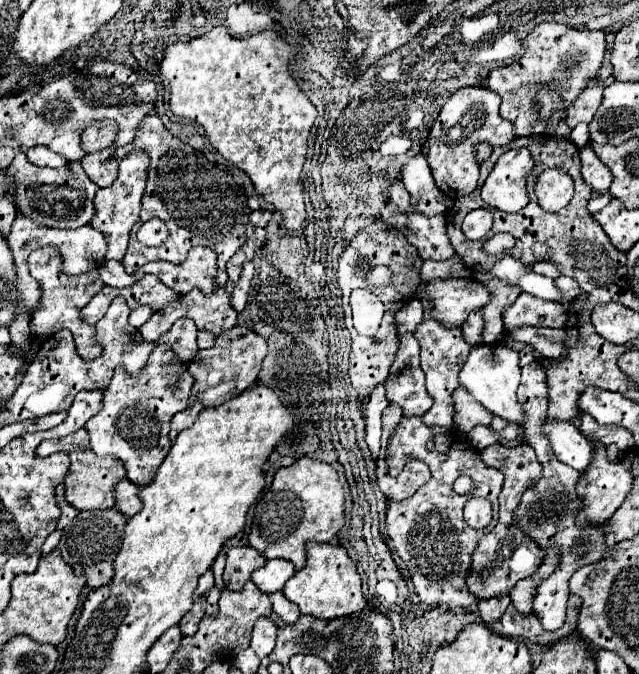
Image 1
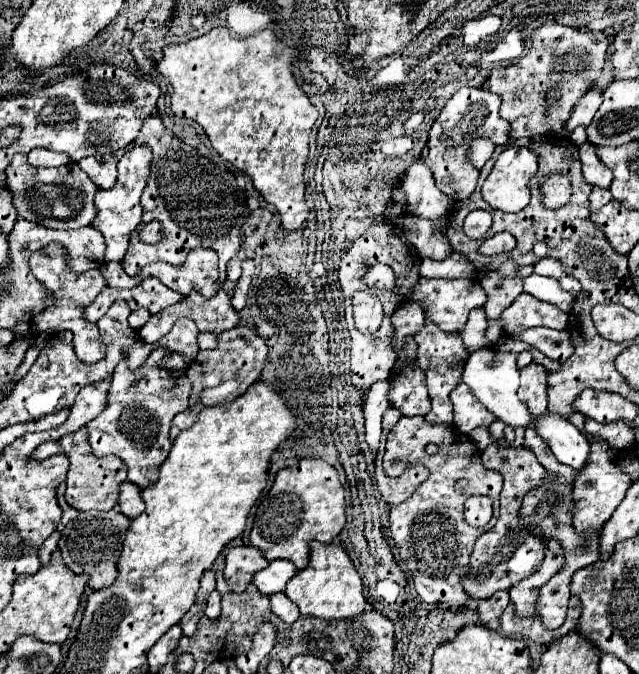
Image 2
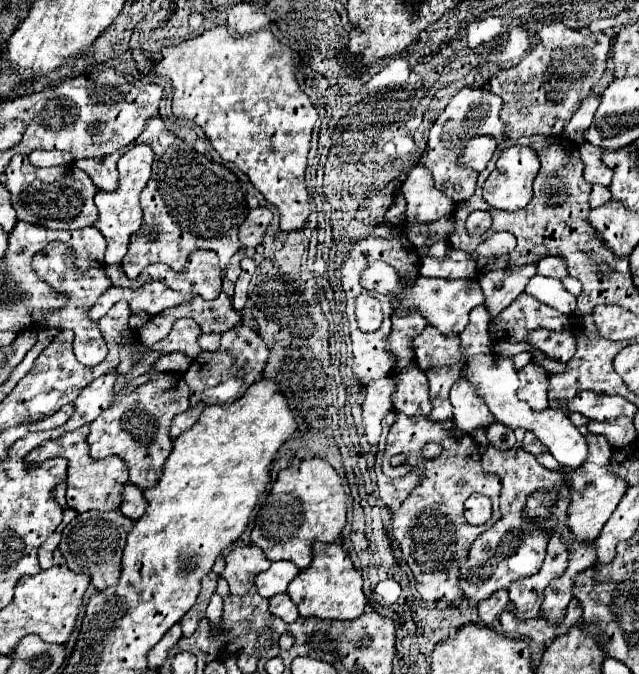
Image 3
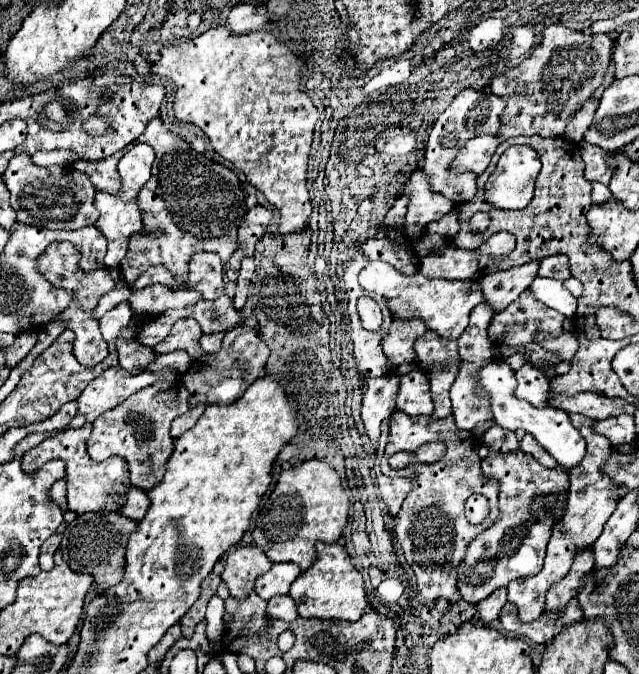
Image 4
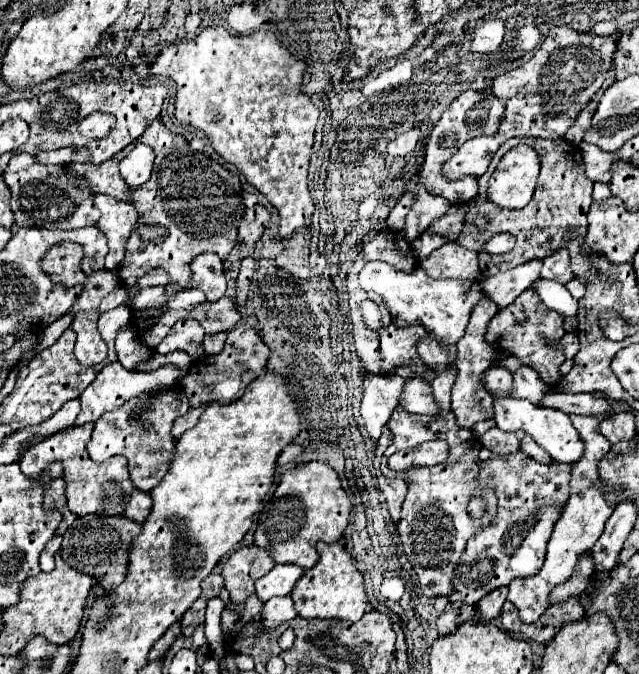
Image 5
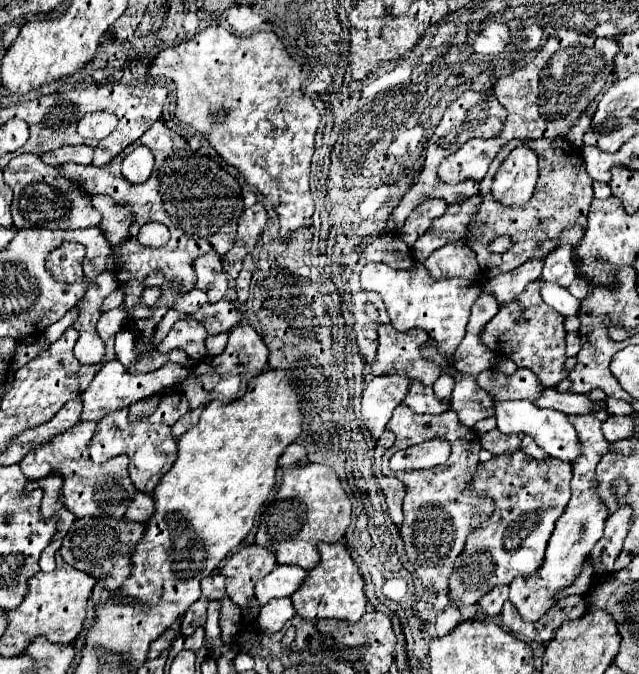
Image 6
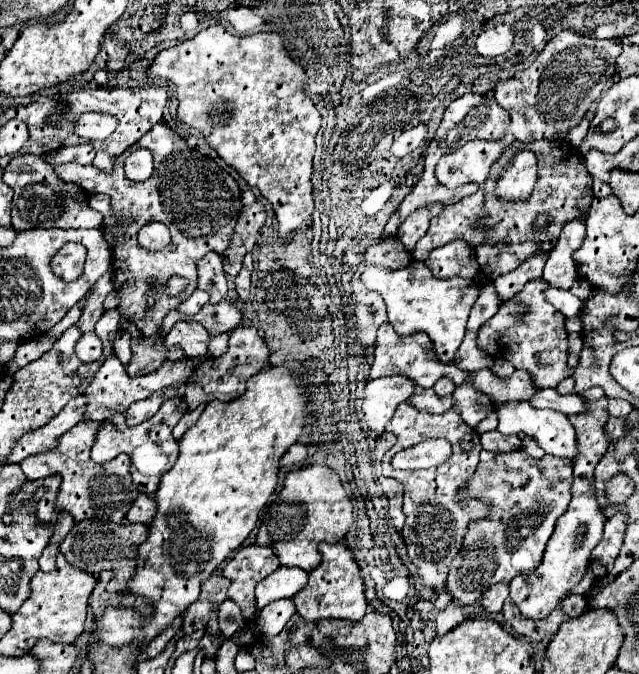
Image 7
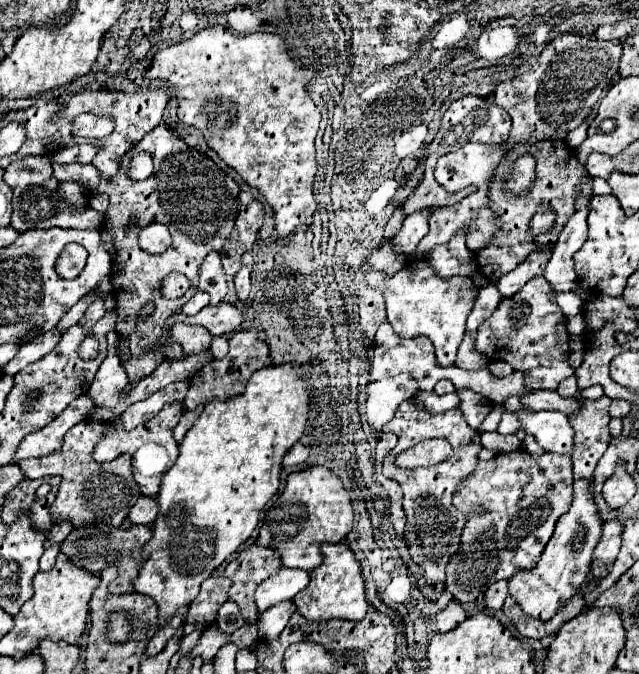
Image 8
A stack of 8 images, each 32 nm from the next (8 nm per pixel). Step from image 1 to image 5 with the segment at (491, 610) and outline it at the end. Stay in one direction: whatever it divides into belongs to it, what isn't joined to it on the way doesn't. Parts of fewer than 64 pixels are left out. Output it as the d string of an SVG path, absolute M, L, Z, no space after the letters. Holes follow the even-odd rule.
M502 586L502 588L492 590L488 596L484 596L478 602L478 610L480 610L480 614L482 614L484 620L490 622L490 620L494 620L494 618L500 616L500 610L502 610L502 606L506 602L506 594L508 594L508 588Z

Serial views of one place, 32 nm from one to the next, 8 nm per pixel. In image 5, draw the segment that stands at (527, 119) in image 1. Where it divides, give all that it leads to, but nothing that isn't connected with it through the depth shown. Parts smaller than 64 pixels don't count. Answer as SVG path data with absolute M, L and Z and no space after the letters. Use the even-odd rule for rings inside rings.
M554 26L548 30L542 46L534 56L520 68L498 76L492 82L492 92L496 98L504 100L506 112L496 136L482 136L468 140L444 166L444 174L460 178L464 174L482 176L502 142L508 138L542 136L542 138L562 138L568 126L574 122L576 114L592 100L600 90L606 72L612 66L612 54L616 42L610 36L596 36L592 32L576 32L568 26Z

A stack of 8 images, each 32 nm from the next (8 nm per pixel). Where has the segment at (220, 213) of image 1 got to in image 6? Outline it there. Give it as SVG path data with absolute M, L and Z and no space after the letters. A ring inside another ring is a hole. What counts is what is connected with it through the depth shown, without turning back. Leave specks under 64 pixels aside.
M162 120L152 124L152 128L146 130L144 136L136 144L148 146L156 156L152 176L144 184L132 186L122 178L122 172L120 172L122 154L118 154L104 168L94 166L94 164L82 166L82 164L70 162L70 164L60 166L60 172L62 172L62 176L78 182L78 170L80 170L80 182L84 184L84 188L90 194L108 194L118 204L128 204L136 216L136 226L132 228L130 238L122 244L122 256L116 264L118 264L120 288L126 294L124 308L130 314L128 316L130 320L126 326L134 332L136 346L142 348L142 360L138 360L138 364L132 364L128 370L130 372L152 372L152 370L158 370L160 366L164 366L166 362L176 362L176 364L186 366L190 360L182 350L172 350L168 354L160 354L154 346L150 348L150 340L148 340L150 334L154 332L156 324L170 309L170 304L176 302L177 297L171 295L171 291L163 291L165 293L162 295L162 300L156 306L152 308L140 306L138 298L144 290L142 278L160 270L166 276L166 283L162 285L163 290L166 290L166 286L170 287L172 280L182 282L183 292L194 289L196 274L192 270L192 262L206 252L218 252L220 256L224 256L232 248L232 240L236 236L236 224L244 212L244 202L242 202L242 190L240 190L238 180L234 176L230 176L216 160L202 156L198 152L192 152L188 142L182 136L178 136L176 132L172 132L170 128L166 128ZM142 222L162 222L164 226L168 226L168 230L172 234L168 244L164 248L142 246L136 240L136 228L140 228Z

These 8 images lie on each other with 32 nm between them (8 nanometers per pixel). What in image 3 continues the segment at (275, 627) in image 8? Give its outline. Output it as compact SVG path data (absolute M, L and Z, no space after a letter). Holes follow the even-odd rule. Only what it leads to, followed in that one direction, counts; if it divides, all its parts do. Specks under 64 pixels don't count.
M276 594L270 598L270 612L278 618L282 618L284 622L294 622L300 614L298 614L298 608L296 604L286 596L286 594Z

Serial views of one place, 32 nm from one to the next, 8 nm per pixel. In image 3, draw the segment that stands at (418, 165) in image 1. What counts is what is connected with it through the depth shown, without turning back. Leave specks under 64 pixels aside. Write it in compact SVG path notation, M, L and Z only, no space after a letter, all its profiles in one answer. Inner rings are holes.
M420 162L410 168L402 194L408 202L406 218L410 222L434 222L454 210L454 202L432 184L432 172Z

